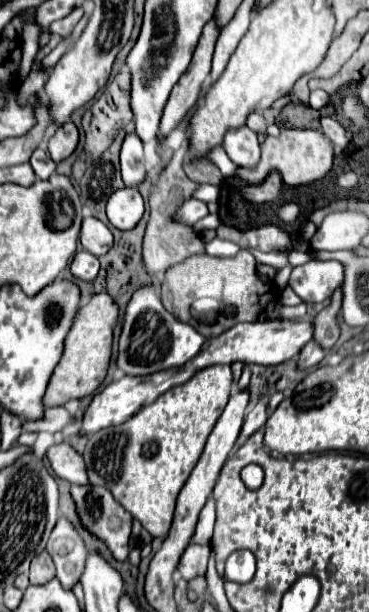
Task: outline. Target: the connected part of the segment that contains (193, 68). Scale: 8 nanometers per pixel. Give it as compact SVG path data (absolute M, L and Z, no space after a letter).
M213 16L201 32L199 44L193 52L193 60L191 60L187 72L183 72L183 76L179 78L179 84L173 88L173 92L167 100L167 106L165 106L163 118L161 118L159 136L167 136L185 118L185 114L195 106L201 86L211 72L211 58L213 58L213 50L215 50L219 32L221 32L221 28L219 28L219 24L215 24L215 16Z

